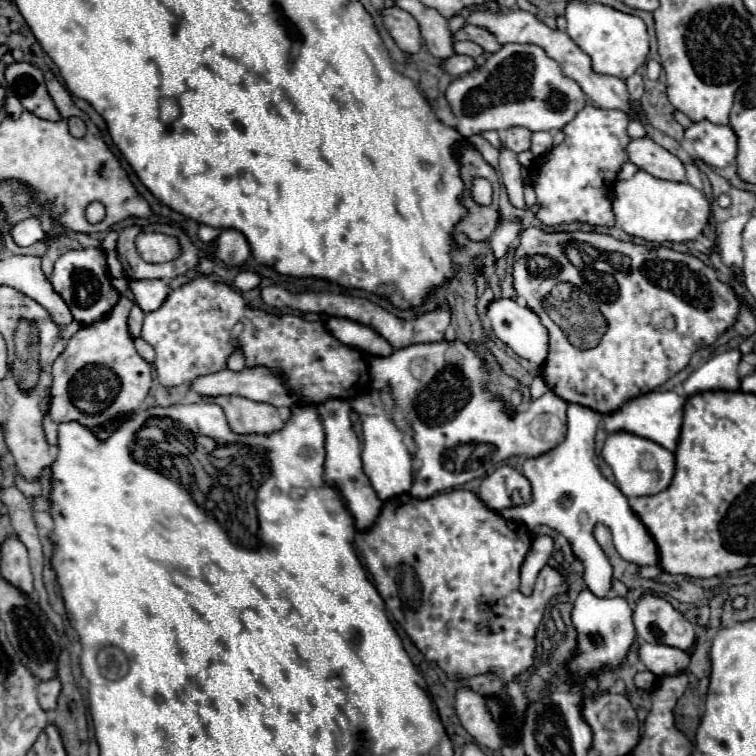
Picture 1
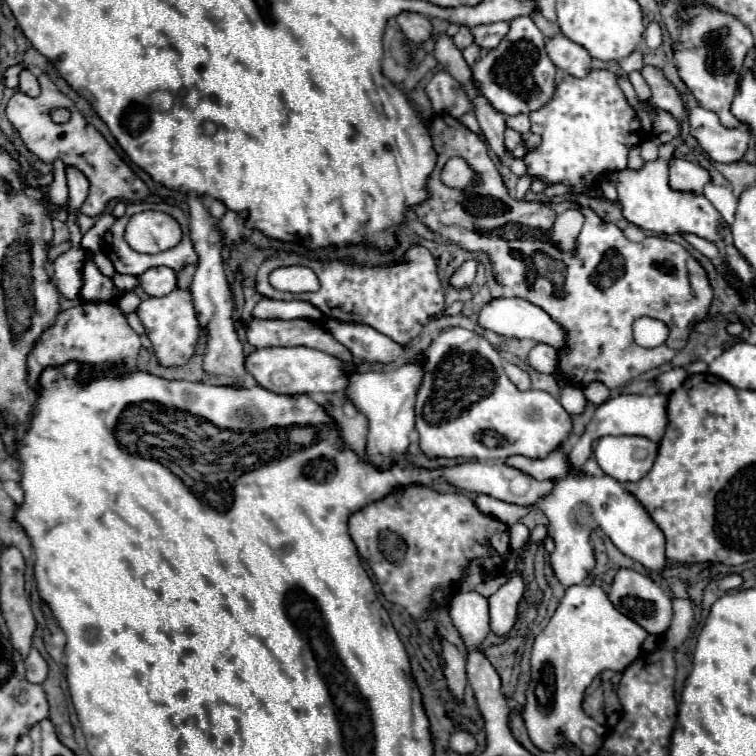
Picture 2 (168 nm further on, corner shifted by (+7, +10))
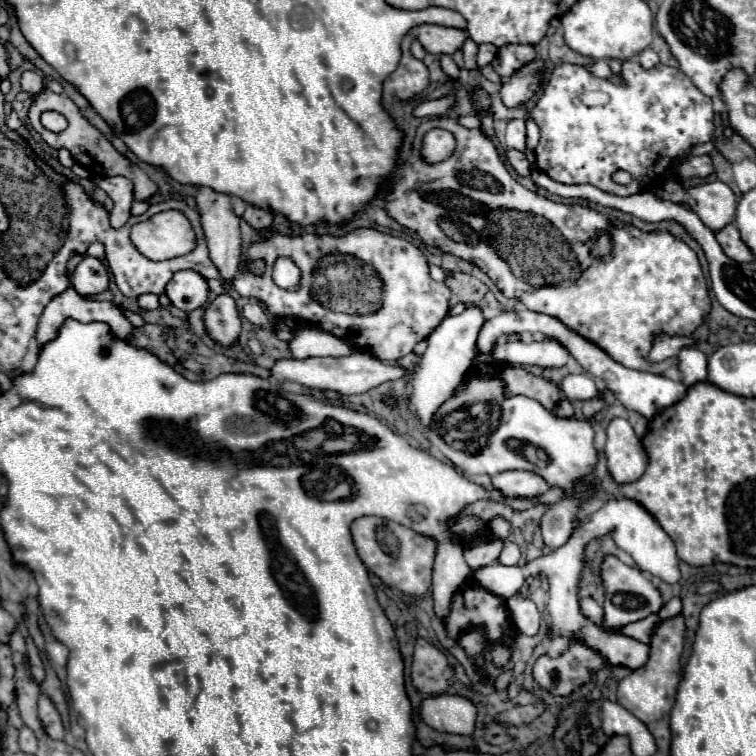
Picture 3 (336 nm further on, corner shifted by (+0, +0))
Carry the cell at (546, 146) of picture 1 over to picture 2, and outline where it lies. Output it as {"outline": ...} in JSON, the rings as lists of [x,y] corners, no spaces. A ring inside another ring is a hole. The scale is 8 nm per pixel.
{"outline":[[[519,113],[519,115],[509,115],[507,119],[505,119],[505,123],[507,123],[507,127],[511,127],[511,129],[515,129],[515,131],[519,131],[519,133],[527,133],[529,131],[529,117],[525,115],[525,113]]]}

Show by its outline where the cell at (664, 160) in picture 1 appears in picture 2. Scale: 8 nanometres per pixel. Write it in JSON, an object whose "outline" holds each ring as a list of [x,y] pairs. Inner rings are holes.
{"outline":[[[673,159],[669,163],[669,187],[673,191],[691,191],[701,195],[705,185],[711,183],[711,175],[701,165],[685,159]]]}

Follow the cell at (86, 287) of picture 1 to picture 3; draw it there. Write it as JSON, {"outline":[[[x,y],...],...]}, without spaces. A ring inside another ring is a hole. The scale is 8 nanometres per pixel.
{"outline":[[[100,177],[96,179],[96,185],[108,193],[108,197],[114,201],[114,209],[110,213],[110,223],[114,229],[124,227],[124,223],[130,217],[130,205],[132,205],[132,181],[126,177]]]}

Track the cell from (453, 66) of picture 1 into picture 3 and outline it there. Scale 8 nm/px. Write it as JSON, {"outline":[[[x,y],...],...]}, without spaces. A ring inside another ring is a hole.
{"outline":[[[490,43],[480,45],[480,49],[478,49],[478,59],[476,59],[478,69],[486,67],[486,65],[488,65],[488,63],[494,59],[494,55],[496,55],[496,47],[494,47],[494,45],[490,45]]]}

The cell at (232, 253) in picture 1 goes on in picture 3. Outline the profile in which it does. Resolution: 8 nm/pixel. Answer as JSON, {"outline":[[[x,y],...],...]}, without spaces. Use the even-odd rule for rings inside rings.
{"outline":[[[248,205],[248,207],[246,207],[246,211],[244,211],[244,215],[242,215],[242,219],[244,219],[244,221],[246,221],[246,223],[248,223],[254,231],[262,233],[262,231],[270,229],[270,223],[272,223],[272,213],[262,211],[262,209],[254,207],[254,205]]]}

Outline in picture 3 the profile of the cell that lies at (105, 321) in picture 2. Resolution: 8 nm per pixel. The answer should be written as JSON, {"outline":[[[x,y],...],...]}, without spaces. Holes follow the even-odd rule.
{"outline":[[[72,287],[66,289],[64,293],[56,295],[44,309],[42,317],[40,317],[40,323],[38,323],[38,333],[36,333],[36,341],[38,341],[38,349],[44,347],[44,343],[50,343],[60,327],[64,325],[64,319],[76,319],[80,323],[92,323],[92,321],[102,321],[102,323],[108,323],[114,339],[120,339],[120,341],[130,341],[132,339],[132,323],[128,321],[128,317],[124,315],[124,311],[120,307],[116,307],[112,301],[92,301],[92,299],[86,299],[86,297],[80,297]]]}

